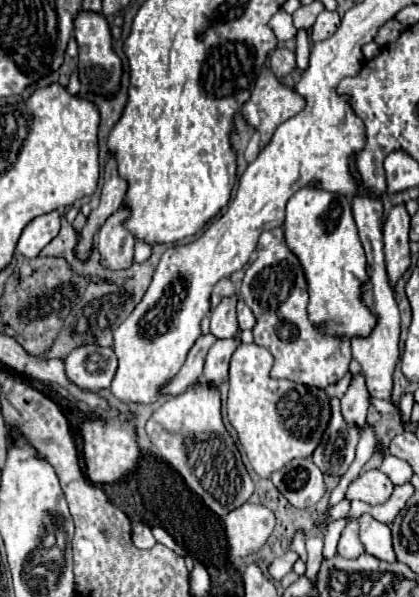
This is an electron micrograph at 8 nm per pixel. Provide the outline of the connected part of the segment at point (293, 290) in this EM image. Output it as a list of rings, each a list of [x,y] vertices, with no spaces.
[[[281,227],[269,229],[259,237],[257,259],[245,271],[239,293],[257,317],[257,325],[253,327],[255,343],[269,349],[275,357],[275,365],[271,369],[273,379],[289,379],[307,387],[325,389],[347,373],[351,363],[349,339],[345,335],[337,337],[331,333],[321,333],[321,325],[313,325],[309,321],[305,271],[295,253],[287,247]]]

